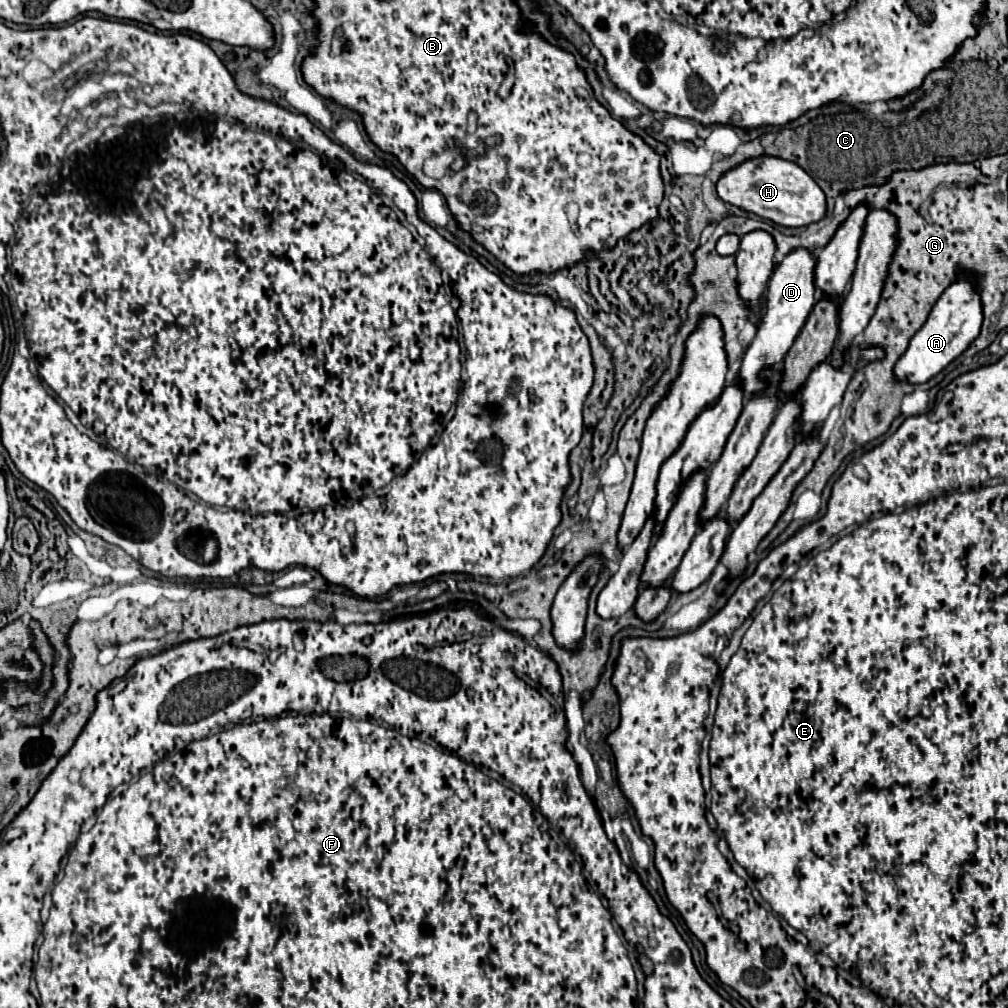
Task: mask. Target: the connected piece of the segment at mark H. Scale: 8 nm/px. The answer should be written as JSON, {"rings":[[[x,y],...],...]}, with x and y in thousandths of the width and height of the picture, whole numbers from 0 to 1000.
{"rings":[[[766,155],[740,159],[732,167],[720,171],[712,179],[712,194],[734,208],[746,210],[758,218],[766,218],[778,226],[804,224],[819,214],[819,192],[815,187],[792,163]]]}

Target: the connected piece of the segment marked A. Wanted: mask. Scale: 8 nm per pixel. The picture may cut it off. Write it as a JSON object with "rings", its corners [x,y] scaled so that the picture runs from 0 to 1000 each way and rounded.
{"rings":[[[948,276],[948,280],[935,292],[923,310],[919,321],[907,331],[901,347],[887,363],[887,375],[901,381],[917,381],[929,371],[933,371],[946,355],[950,355],[972,331],[974,323],[974,302],[970,300],[970,290],[958,276]]]}

